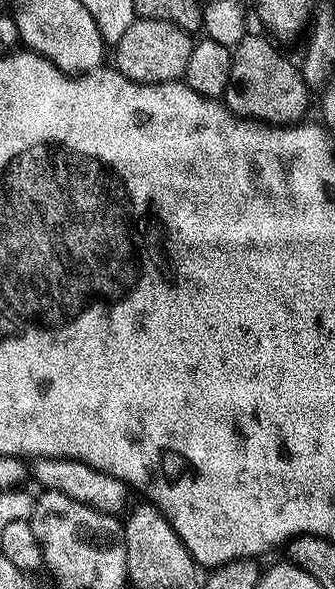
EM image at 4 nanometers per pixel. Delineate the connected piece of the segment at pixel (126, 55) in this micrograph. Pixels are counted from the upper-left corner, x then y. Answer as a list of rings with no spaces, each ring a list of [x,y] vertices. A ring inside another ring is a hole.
[[[137,17],[134,19],[132,28],[120,36],[120,40],[112,46],[112,66],[119,70],[122,75],[133,82],[144,84],[160,84],[161,82],[177,82],[185,75],[188,68],[188,56],[192,56],[192,48],[195,39],[187,30],[181,30],[176,24],[168,24],[164,20],[148,20]]]

